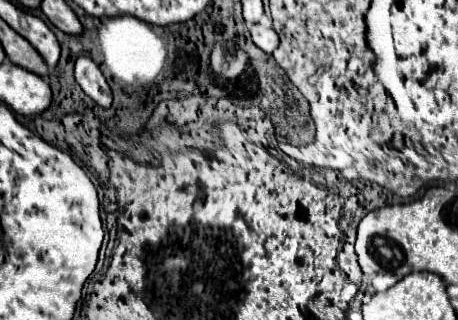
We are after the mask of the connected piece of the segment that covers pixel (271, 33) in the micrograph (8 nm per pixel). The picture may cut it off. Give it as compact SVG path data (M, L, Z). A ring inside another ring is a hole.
M256 23L256 25L250 27L250 33L252 33L252 41L254 41L264 53L274 53L276 47L280 45L280 37L278 37L278 33L276 33L272 27L264 27L264 25Z

